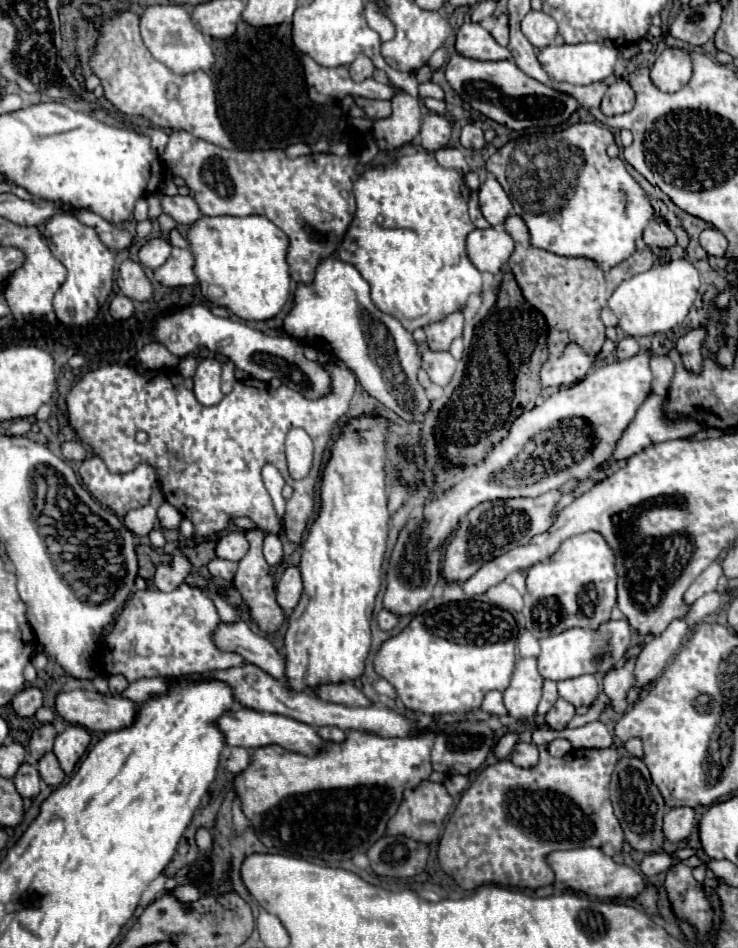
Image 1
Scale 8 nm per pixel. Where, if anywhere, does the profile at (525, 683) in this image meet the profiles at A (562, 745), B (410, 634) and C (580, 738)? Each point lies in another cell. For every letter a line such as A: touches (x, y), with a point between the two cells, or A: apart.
A: apart
B: touches (509, 683)
C: apart

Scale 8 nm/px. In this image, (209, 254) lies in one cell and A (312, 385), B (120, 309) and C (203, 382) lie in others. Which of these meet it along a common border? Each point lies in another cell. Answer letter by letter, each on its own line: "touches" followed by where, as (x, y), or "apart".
A: touches (240, 319)
B: apart
C: apart

